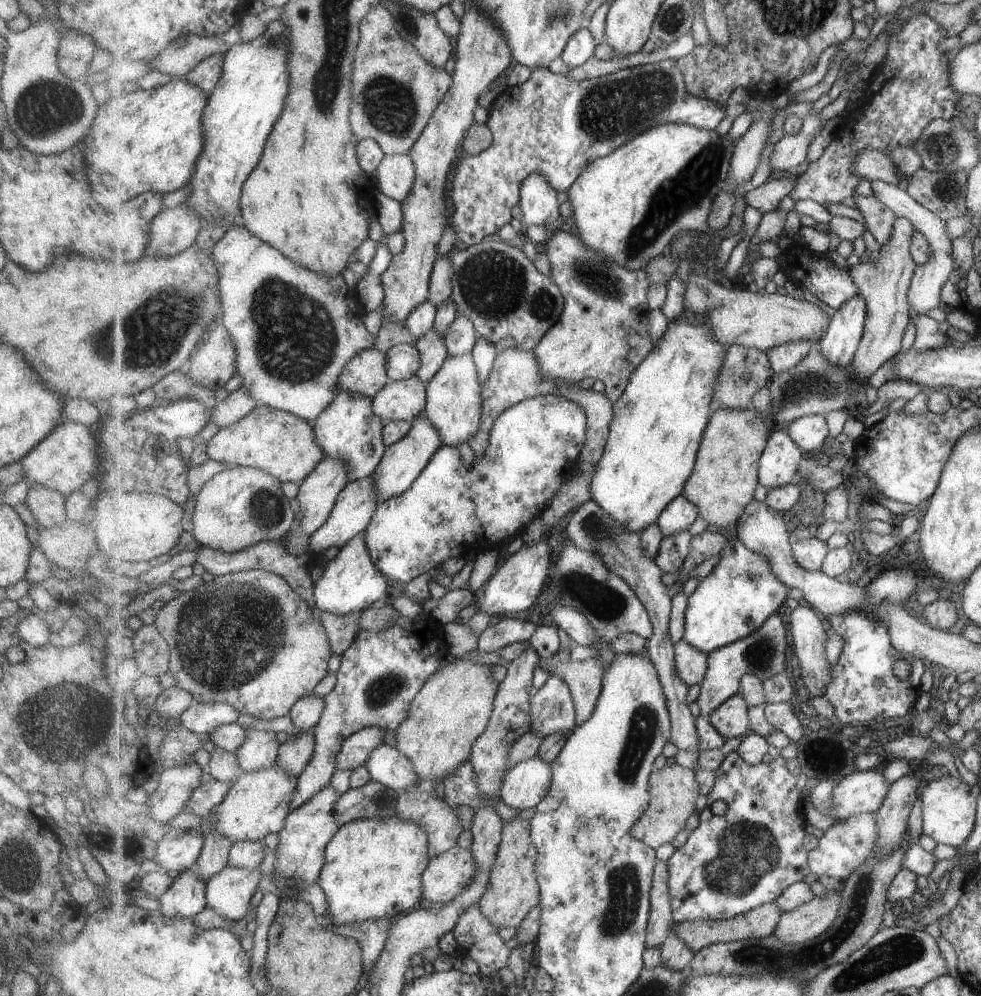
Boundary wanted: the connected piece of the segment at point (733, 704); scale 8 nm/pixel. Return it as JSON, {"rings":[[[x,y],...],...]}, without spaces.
{"rings":[[[741,693],[729,698],[711,714],[710,722],[727,739],[741,738],[751,732],[751,722],[749,722],[749,704]]]}

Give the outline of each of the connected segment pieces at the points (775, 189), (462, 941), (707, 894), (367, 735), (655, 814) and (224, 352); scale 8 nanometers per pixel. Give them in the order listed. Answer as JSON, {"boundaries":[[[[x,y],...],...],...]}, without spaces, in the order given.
{"boundaries":[[[[786,172],[786,175],[779,180],[771,179],[764,185],[755,185],[747,189],[746,206],[757,208],[763,214],[775,210],[781,200],[788,194],[793,193],[793,188],[797,186],[797,180],[801,174]]],[[[471,906],[459,918],[453,934],[457,942],[457,954],[470,956],[480,972],[489,976],[507,969],[511,958],[512,943],[499,936],[499,928],[481,912],[480,906]]],[[[731,752],[715,771],[717,781],[713,792],[707,795],[707,805],[723,800],[728,806],[725,816],[715,816],[706,806],[699,814],[700,825],[689,840],[675,851],[668,862],[669,887],[675,923],[691,920],[723,920],[735,918],[765,904],[775,902],[789,886],[805,880],[811,873],[810,852],[805,848],[805,800],[803,792],[809,777],[804,773],[793,776],[787,760],[778,757],[769,764],[749,766],[741,755]]],[[[365,728],[350,738],[347,738],[341,746],[341,752],[337,756],[337,769],[355,771],[364,766],[371,756],[371,750],[385,742],[385,730],[381,728]]],[[[669,764],[661,770],[651,774],[649,786],[651,788],[651,805],[646,814],[631,828],[631,834],[645,842],[655,851],[662,844],[675,840],[677,834],[683,832],[689,816],[694,814],[697,800],[702,795],[695,770],[688,770],[679,764]]],[[[219,325],[210,331],[203,346],[190,359],[185,369],[199,386],[217,391],[233,378],[237,371],[237,352],[231,340],[231,334],[225,326]]]]}

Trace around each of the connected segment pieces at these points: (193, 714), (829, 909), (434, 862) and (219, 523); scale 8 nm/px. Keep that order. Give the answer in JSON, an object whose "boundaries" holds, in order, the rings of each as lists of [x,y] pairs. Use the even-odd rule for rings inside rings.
{"boundaries":[[[[195,702],[180,718],[180,726],[195,732],[198,737],[210,737],[217,728],[239,720],[239,710],[227,702]]],[[[846,880],[839,881],[842,886],[840,891],[827,890],[824,897],[815,896],[796,910],[783,913],[774,933],[777,938],[787,945],[802,945],[835,926],[835,920],[841,916],[841,902],[847,886]]],[[[455,846],[430,860],[423,874],[423,900],[439,906],[461,896],[477,876],[477,860],[472,850]]],[[[232,466],[213,475],[196,494],[192,536],[200,547],[235,554],[261,542],[281,540],[296,524],[295,512],[283,492],[283,484],[259,468]]]]}

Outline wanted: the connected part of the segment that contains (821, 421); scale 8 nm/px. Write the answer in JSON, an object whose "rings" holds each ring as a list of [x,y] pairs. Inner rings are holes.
{"rings":[[[807,414],[795,420],[787,431],[804,452],[820,451],[825,440],[829,438],[829,424],[827,418],[821,414]]]}

